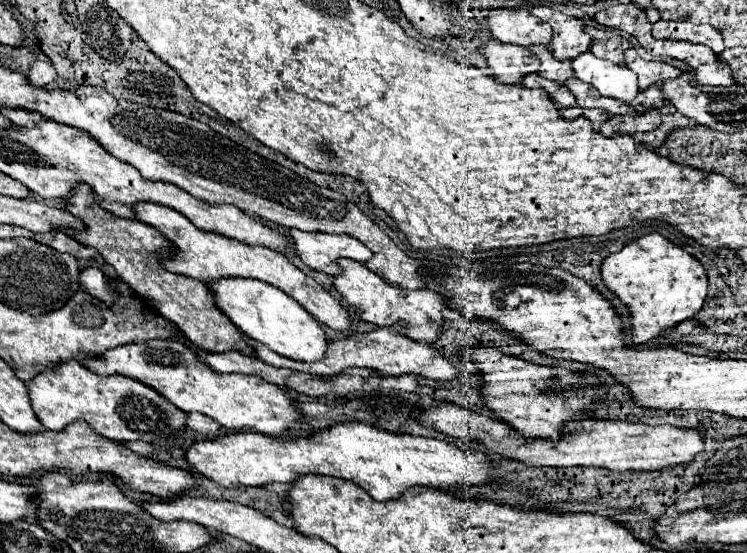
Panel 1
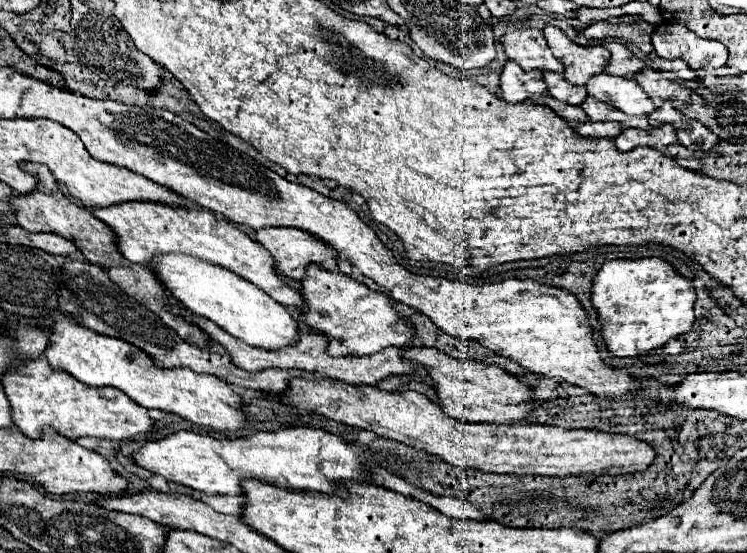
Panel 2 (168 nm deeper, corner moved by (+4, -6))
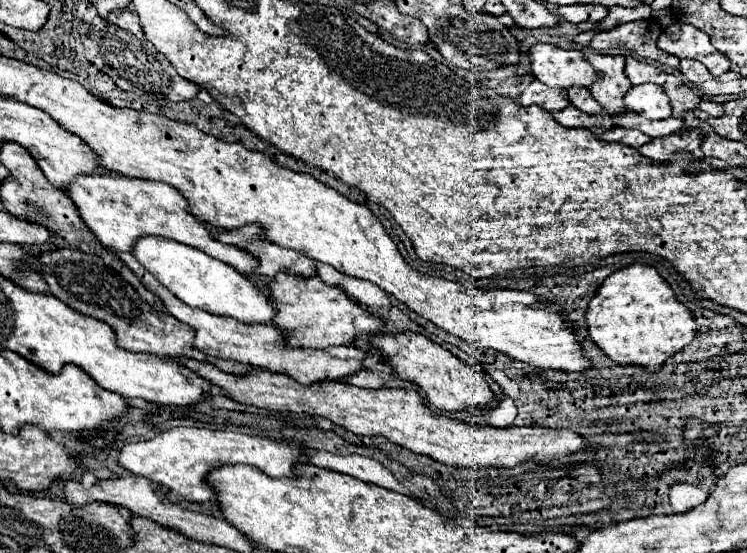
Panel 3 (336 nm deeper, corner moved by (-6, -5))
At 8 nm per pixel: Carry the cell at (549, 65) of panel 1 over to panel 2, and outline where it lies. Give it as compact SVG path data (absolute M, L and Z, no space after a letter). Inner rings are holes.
M544 72L544 80L548 84L548 94L560 102L572 104L572 106L580 106L582 100L586 100L586 90L580 86L572 86L570 82L564 80L562 74L552 74L552 72Z

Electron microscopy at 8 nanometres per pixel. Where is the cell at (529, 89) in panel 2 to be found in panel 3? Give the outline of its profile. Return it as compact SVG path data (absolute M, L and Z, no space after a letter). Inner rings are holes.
M534 79L520 95L520 105L524 105L524 107L540 105L546 111L560 111L568 105L568 95L564 89L548 87L548 85L540 83L538 79Z

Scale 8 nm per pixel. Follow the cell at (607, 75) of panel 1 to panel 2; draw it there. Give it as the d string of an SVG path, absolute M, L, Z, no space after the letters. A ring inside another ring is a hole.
M598 74L590 80L586 90L596 100L606 102L614 108L620 108L628 116L646 116L652 110L656 110L654 102L648 98L648 94L640 88L636 80Z

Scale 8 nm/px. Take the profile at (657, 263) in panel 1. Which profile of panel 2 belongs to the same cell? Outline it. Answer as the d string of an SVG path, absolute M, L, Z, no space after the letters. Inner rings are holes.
M640 258L640 260L610 260L606 262L594 278L590 302L598 312L600 334L608 346L608 352L616 356L642 356L650 350L662 348L672 338L686 334L694 324L694 302L696 294L690 280L682 278L672 270L672 266L660 258Z

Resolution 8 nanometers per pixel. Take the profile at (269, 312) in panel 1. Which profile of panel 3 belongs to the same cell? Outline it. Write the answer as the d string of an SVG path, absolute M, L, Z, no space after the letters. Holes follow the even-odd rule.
M146 237L138 241L132 255L166 287L170 289L180 301L190 307L204 309L212 315L232 317L246 325L272 325L276 317L276 303L264 295L250 279L240 275L234 267L226 265L224 261L212 259L210 255L192 249L188 245L160 239L160 237Z

